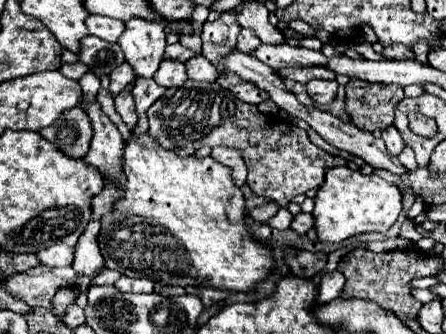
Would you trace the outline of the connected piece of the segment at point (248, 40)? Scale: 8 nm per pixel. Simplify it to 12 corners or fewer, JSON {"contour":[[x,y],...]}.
{"contour":[[241,30],[237,50],[249,52],[261,44],[251,30]]}

